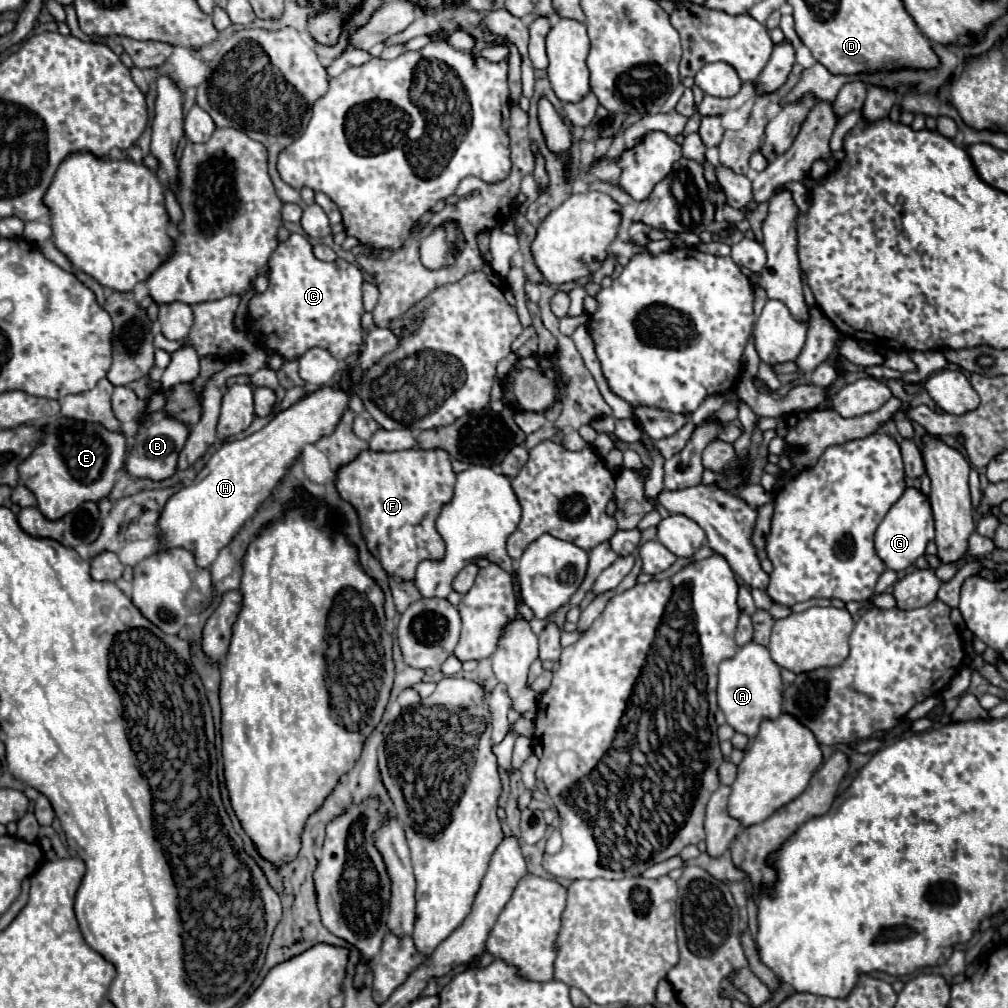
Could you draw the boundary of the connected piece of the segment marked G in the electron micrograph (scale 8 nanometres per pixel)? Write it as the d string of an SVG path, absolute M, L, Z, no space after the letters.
M906 488L876 530L876 552L884 560L886 568L900 572L912 566L914 560L924 554L930 540L934 540L934 520L928 496L918 488Z

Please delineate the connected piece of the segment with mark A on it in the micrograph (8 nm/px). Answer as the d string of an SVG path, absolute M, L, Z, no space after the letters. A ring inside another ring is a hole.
M746 644L742 646L734 658L724 660L720 664L720 680L718 680L718 706L726 716L726 722L740 734L754 738L760 728L760 720L764 716L778 718L782 714L782 678L780 666L770 658L766 646Z

